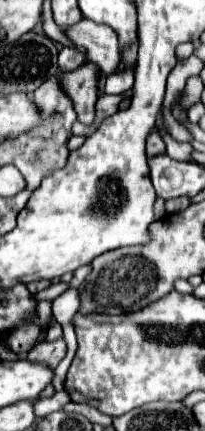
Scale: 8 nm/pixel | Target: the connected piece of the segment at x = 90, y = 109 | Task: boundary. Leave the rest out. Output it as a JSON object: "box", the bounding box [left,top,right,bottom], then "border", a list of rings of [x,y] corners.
{"box":[60,61,102,125],"border":[[[86,61],[74,71],[60,73],[60,83],[72,95],[74,109],[78,113],[78,121],[84,125],[92,125],[96,119],[96,101],[102,93],[102,71],[96,63]]]}

